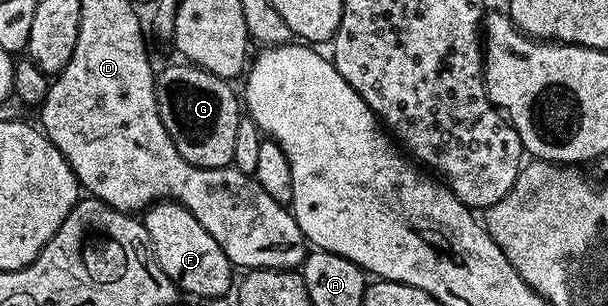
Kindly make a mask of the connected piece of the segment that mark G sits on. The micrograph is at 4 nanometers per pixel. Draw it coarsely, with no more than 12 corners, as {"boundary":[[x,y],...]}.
{"boundary":[[191,63],[156,73],[158,115],[174,147],[226,169],[242,101]]}

